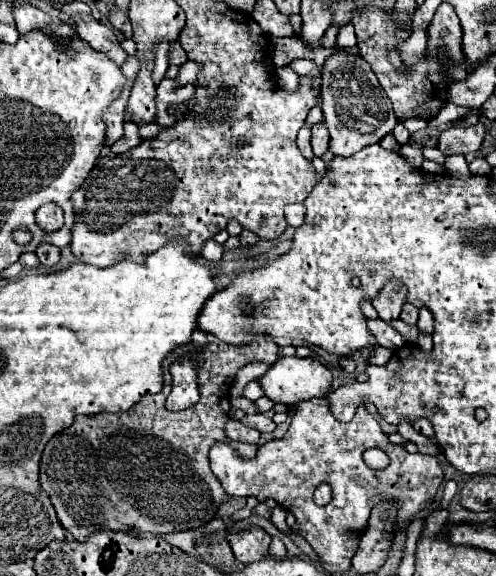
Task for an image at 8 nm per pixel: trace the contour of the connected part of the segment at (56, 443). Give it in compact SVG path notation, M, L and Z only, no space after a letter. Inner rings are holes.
M208 334L206 346L202 350L190 350L190 354L196 358L194 364L200 390L200 400L194 406L180 412L170 412L164 406L172 390L172 374L166 370L162 392L146 396L130 410L118 414L80 414L70 428L62 430L46 444L40 460L40 484L42 490L50 496L60 524L70 532L72 538L84 540L100 528L136 528L150 534L196 528L212 520L220 504L228 498L224 488L218 484L218 478L210 470L208 450L214 442L228 442L228 438L224 436L224 422L230 410L230 386L236 372L248 362L274 364L278 360L278 344L268 334L258 334L250 344L240 346L226 344L222 340L216 340L214 334Z

